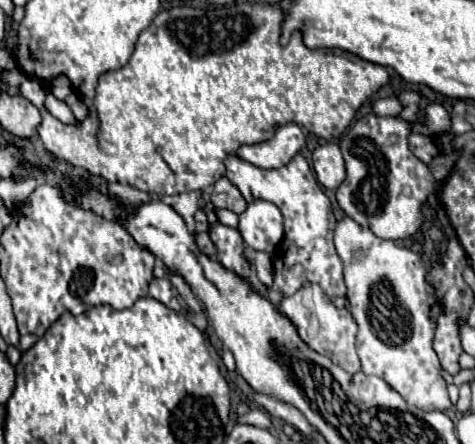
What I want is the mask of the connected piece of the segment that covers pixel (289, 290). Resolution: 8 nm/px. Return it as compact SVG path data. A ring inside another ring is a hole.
M297 153L287 165L279 169L261 169L237 155L225 157L227 177L233 185L239 187L245 201L269 201L279 207L285 219L285 235L273 255L273 287L283 295L293 295L305 281L319 283L325 289L325 295L335 301L335 297L345 297L345 281L343 281L343 263L333 245L335 231L335 215L329 197L323 193L319 181L315 179L309 163L301 153Z

